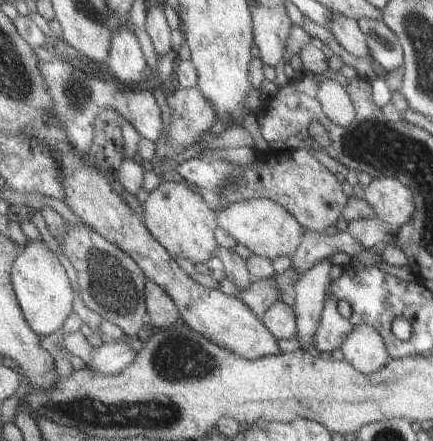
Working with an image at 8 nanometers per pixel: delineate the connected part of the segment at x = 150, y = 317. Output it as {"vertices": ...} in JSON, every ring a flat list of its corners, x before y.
{"vertices":[[145,281,144,305,146,308,146,321,153,327,169,328,179,318,179,313,173,301,163,292,162,288]]}

